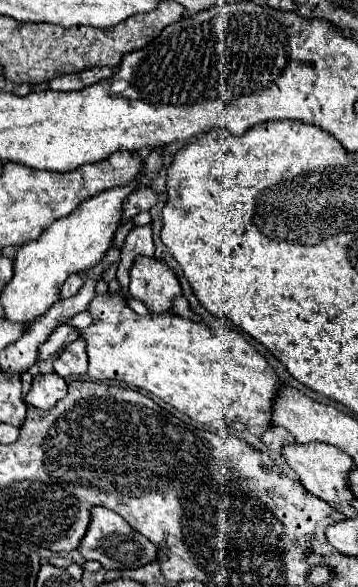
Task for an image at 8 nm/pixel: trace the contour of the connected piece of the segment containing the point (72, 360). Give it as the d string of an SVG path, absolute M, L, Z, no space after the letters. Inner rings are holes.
M78 338L70 346L66 346L64 352L54 360L54 370L62 378L84 376L86 374L86 366L88 366L88 358L84 354L84 340L82 338Z

